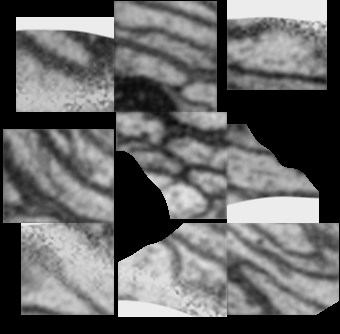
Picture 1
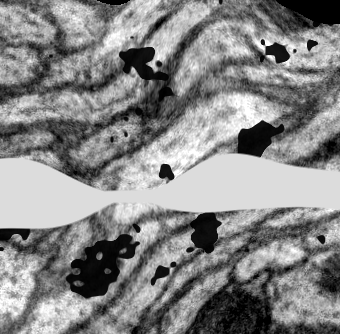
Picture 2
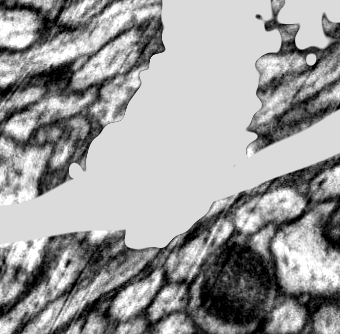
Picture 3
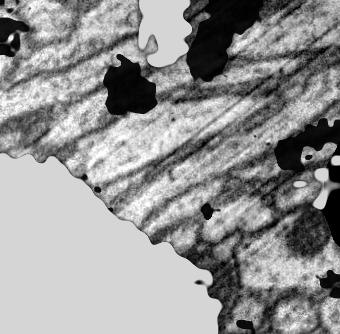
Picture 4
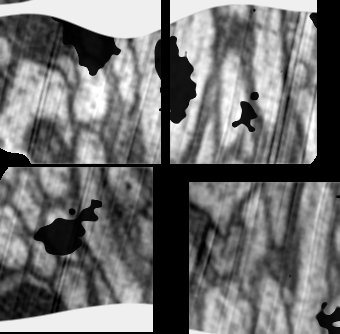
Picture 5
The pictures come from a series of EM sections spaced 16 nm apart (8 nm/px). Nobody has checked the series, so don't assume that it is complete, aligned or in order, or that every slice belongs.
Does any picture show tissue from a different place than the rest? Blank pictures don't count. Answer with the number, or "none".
none

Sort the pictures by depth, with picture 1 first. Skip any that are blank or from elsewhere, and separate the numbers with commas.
1, 2, 4, 5, 3

